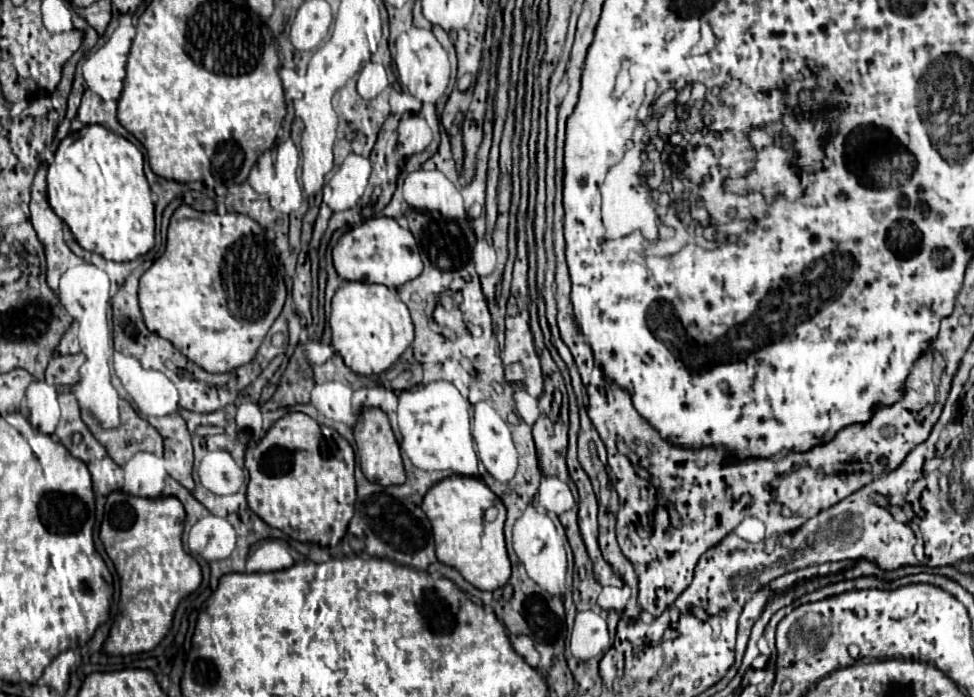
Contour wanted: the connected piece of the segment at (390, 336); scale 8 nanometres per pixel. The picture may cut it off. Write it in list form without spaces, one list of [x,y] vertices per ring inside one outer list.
[[[343,281],[331,301],[329,317],[333,347],[345,365],[359,375],[387,371],[413,341],[413,323],[407,305],[385,285]]]

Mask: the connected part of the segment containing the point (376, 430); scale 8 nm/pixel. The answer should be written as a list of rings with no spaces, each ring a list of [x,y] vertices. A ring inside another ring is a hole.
[[[363,407],[359,417],[357,417],[357,423],[353,427],[353,435],[355,435],[357,449],[359,449],[363,475],[369,481],[375,481],[375,483],[379,483],[383,487],[387,487],[387,485],[401,485],[405,481],[405,471],[403,471],[399,443],[397,443],[393,431],[391,431],[387,415],[381,409],[377,409],[377,407]]]

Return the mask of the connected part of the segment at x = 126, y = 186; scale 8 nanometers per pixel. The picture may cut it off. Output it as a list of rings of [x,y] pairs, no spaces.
[[[87,125],[77,133],[69,133],[59,143],[47,171],[47,199],[55,215],[69,225],[77,243],[109,261],[133,261],[153,247],[155,217],[151,189],[143,173],[143,155],[131,141],[111,133],[103,125]]]

